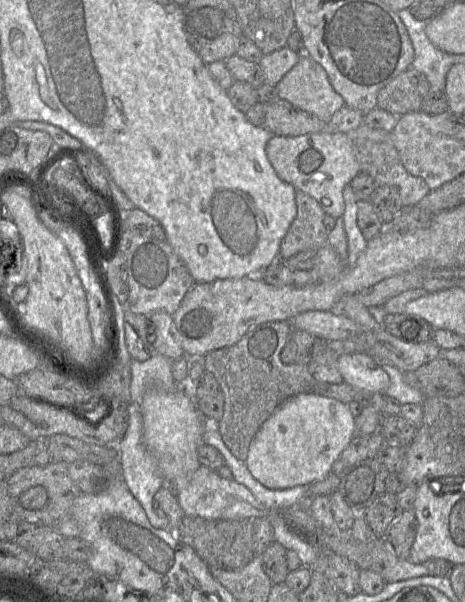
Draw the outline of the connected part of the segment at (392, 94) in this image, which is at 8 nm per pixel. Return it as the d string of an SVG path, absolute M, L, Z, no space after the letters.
M410 67L379 90L377 108L397 116L421 110L429 90L430 84L426 76Z

